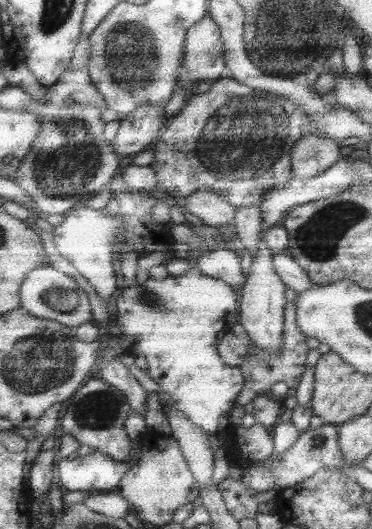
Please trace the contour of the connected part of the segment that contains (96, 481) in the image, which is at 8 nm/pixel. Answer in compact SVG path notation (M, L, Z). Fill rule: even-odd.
M96 451L85 457L62 459L57 482L65 492L87 492L94 489L99 492L117 492L130 469L130 461L122 462Z

